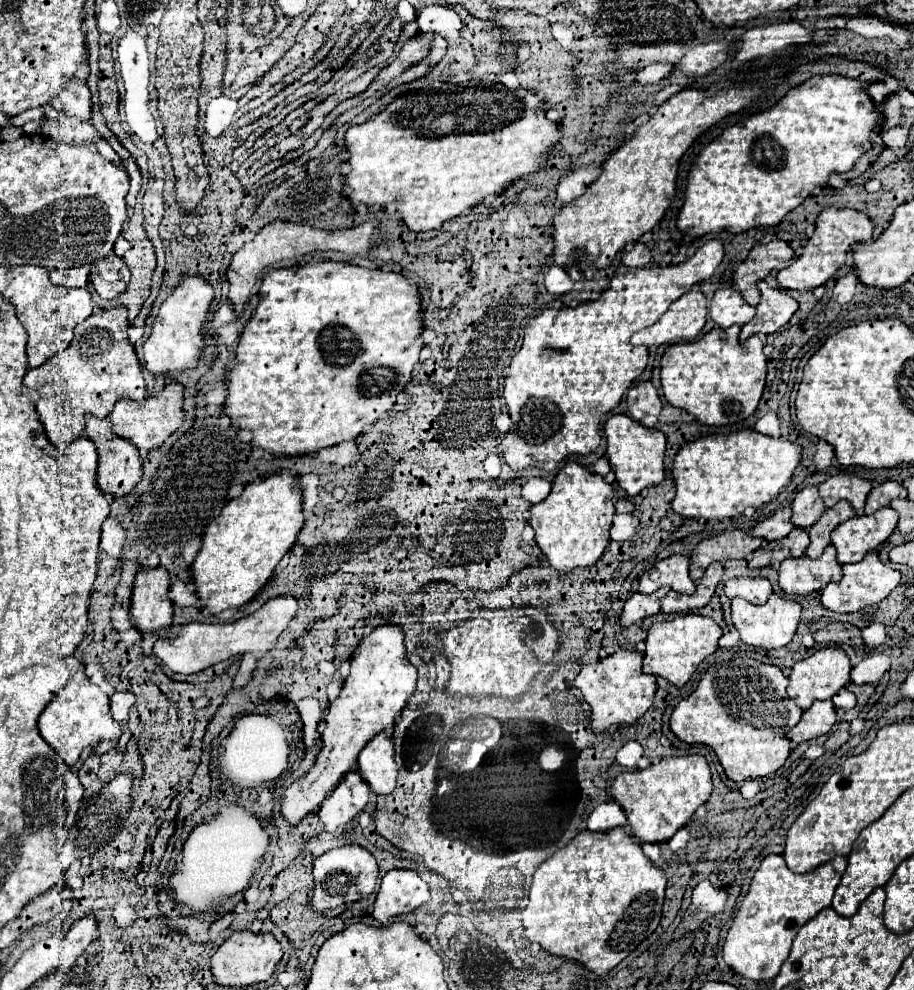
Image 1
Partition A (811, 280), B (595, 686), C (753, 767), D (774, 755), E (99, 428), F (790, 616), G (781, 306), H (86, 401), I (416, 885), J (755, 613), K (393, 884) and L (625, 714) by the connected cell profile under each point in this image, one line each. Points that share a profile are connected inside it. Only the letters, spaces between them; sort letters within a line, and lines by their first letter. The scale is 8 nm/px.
A
B L
C D
E
F J
G
H
I K

